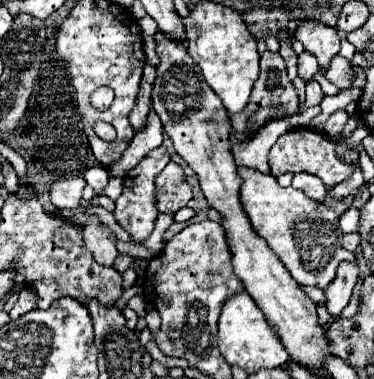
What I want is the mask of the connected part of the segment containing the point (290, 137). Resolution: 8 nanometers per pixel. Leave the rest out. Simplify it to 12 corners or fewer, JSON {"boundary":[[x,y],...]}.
{"boundary":[[310,128],[282,134],[270,174],[308,172],[326,188],[352,174],[336,142]]}

